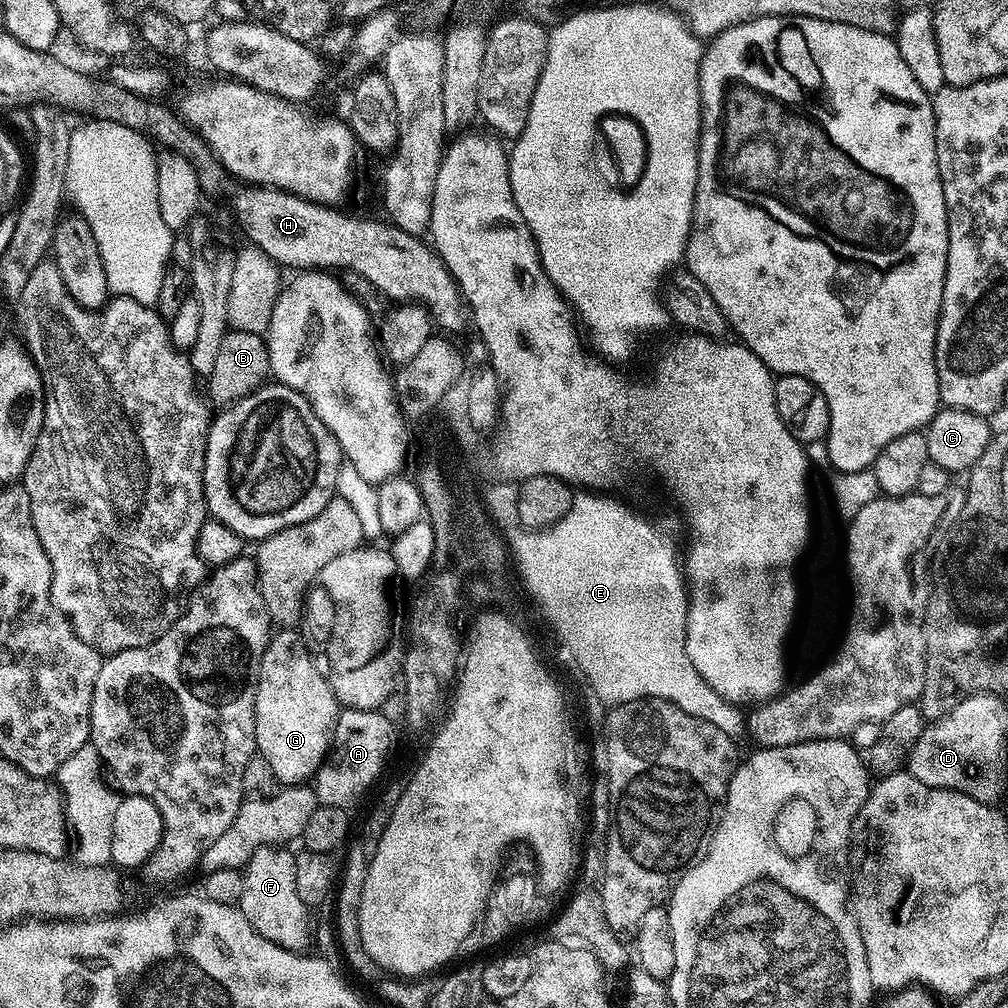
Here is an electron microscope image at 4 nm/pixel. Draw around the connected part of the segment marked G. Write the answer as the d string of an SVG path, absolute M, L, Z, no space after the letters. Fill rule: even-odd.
M280 630L262 654L256 691L256 750L270 762L284 786L311 781L328 756L336 717L342 708L328 684L321 665L312 661L304 640L296 630ZM320 667L320 668L319 668Z

